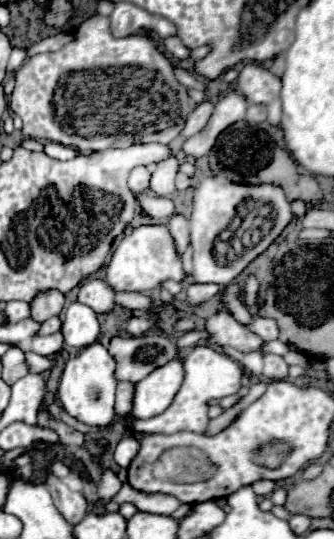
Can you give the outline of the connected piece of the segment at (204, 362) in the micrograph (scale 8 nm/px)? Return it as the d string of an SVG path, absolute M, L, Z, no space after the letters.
M197 346L193 348L187 358L183 360L185 368L185 380L181 390L177 392L173 404L159 416L151 420L133 420L131 428L141 430L141 432L153 432L153 434L173 434L179 430L191 430L191 432L205 432L209 418L207 418L207 402L233 396L241 390L241 376L243 376L243 366L223 354L219 354L213 348Z

